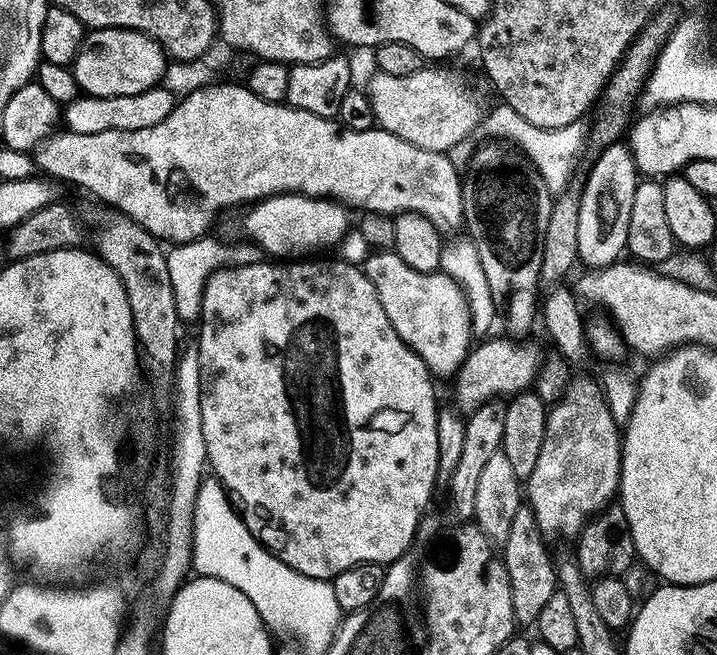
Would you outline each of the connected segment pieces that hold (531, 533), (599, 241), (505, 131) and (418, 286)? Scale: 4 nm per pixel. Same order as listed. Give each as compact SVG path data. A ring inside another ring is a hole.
M522 506L518 514L514 514L514 523L510 526L510 534L502 541L502 559L510 574L510 592L514 594L514 614L517 625L535 625L542 606L550 599L550 594L558 590L557 565L548 554L545 537L542 535L532 509Z
M616 141L599 151L585 184L581 185L578 212L577 259L589 269L608 267L621 259L628 245L631 205L640 181L631 148Z
M499 103L489 115L481 121L479 133L490 140L499 140L512 143L527 159L540 164L540 171L544 184L554 196L560 195L567 189L573 180L572 170L574 162L588 142L588 126L585 121L576 121L570 126L560 128L542 128L534 126L526 118L522 118L509 104ZM510 141L512 142L510 142ZM542 161L542 164L540 163Z
M392 250L373 251L364 259L362 267L398 338L402 338L402 342L426 362L433 377L455 377L474 344L471 312L460 285L441 271L410 270L410 266L406 266L406 262L402 262Z

